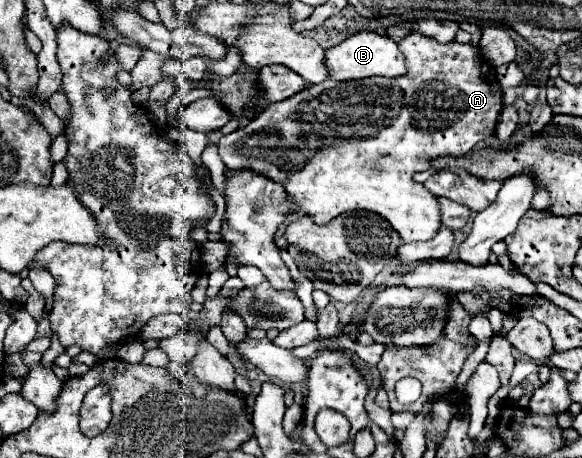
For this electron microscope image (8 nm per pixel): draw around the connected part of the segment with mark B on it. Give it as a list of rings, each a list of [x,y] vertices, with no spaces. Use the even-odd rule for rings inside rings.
[[[360,30],[352,34],[342,44],[326,50],[326,64],[332,80],[360,80],[368,76],[404,76],[404,56],[398,48],[398,42],[390,36],[382,36],[374,30]]]

